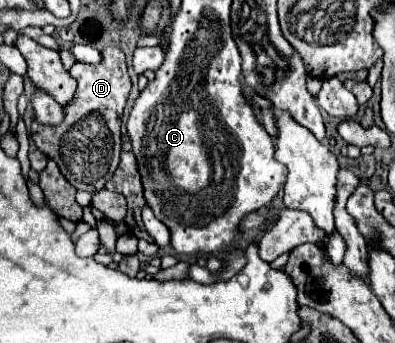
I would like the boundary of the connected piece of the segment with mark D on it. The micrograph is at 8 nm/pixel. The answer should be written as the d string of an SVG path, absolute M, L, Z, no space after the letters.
M103 48L103 60L99 64L75 62L69 74L77 80L73 100L63 106L65 118L57 126L41 124L33 118L29 136L41 152L53 158L65 176L65 180L85 192L97 192L111 180L121 156L121 114L131 90L131 80L121 48Z

